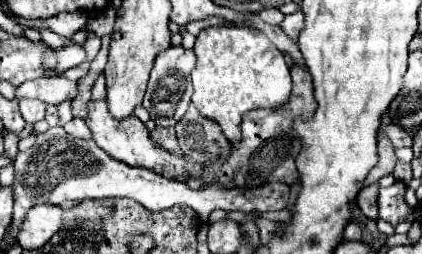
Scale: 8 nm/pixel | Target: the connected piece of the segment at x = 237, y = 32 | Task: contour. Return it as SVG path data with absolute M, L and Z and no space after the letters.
M244 25L206 27L196 37L194 53L196 67L190 73L194 85L192 103L204 117L218 121L230 141L240 139L240 119L244 113L256 107L278 109L288 103L292 93L290 69L284 55L262 31Z

